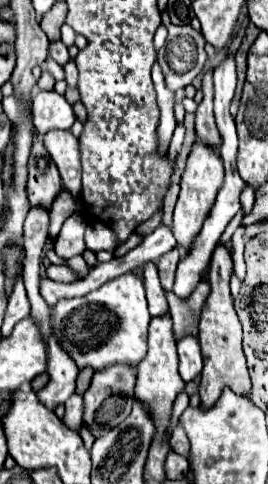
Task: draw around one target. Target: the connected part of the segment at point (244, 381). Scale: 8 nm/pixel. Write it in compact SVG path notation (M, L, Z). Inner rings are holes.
M218 244L212 254L212 260L208 266L208 278L206 278L206 282L210 284L210 294L202 306L202 314L198 322L198 340L202 346L202 358L204 358L202 380L200 380L202 406L214 404L224 386L230 386L234 392L246 394L246 396L250 392L250 376L248 376L246 358L242 352L242 326L234 312L234 304L230 296L230 276L232 276L232 256L224 244Z

